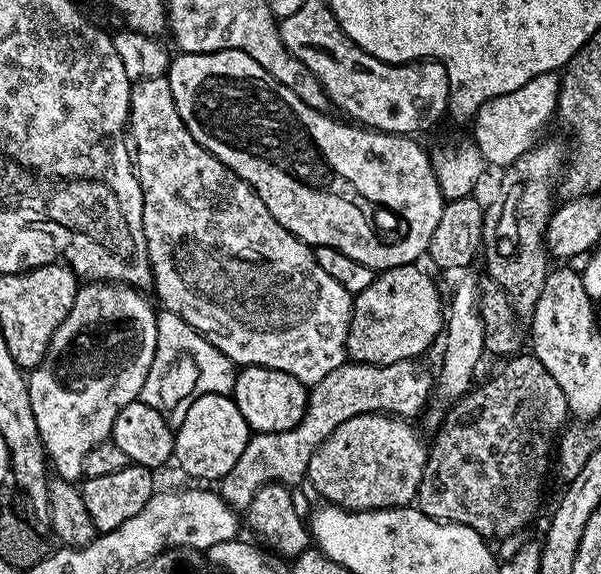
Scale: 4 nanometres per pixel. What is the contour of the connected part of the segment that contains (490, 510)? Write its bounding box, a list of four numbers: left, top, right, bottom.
[417,354,569,542]

